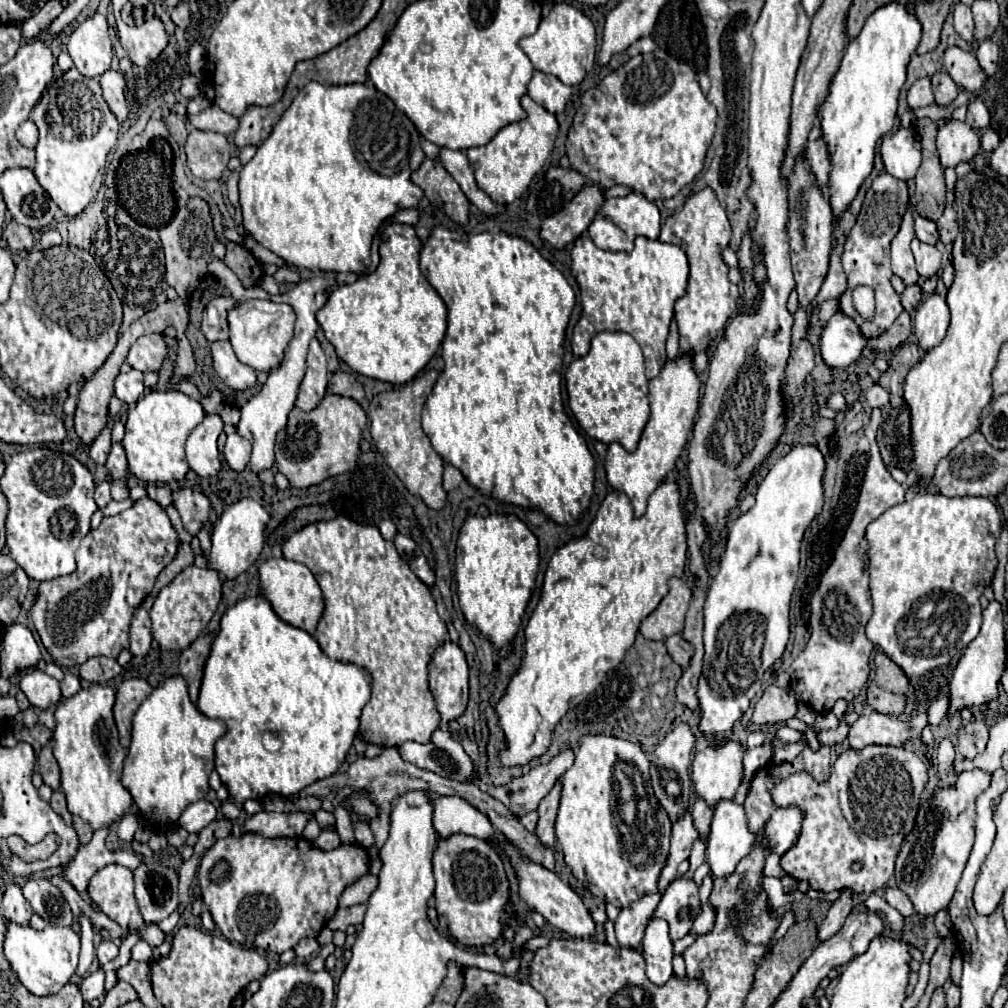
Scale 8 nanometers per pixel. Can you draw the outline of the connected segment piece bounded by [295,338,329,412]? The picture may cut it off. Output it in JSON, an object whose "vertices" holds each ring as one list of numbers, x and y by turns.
{"vertices":[[313,338,309,344,309,352,307,352,307,372,305,378,299,386,299,394,297,394,297,402,295,406,309,412,313,410,325,396,327,390,327,358,319,346,319,340]]}

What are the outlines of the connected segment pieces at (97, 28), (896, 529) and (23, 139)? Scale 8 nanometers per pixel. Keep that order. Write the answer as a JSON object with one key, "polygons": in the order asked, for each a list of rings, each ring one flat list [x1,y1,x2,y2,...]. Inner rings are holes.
{"polygons":[[[93,14,77,24,67,44,69,56,75,68,89,78,97,78,111,68,113,46,107,32,107,20,101,14]],[[917,492,911,500,887,508,877,520,867,528,869,542,869,590,873,598,873,616,867,622,867,638,885,652,893,662,897,662,903,672,913,676,923,676,925,672,949,664,949,660,965,650,965,646,979,634,981,628,981,606,979,598,985,586,991,584,997,558,995,542,1001,534,1001,512,999,508,983,496,961,496,947,498,943,494],[949,594,949,614,935,614,935,606,941,598]],[[31,120,23,122,23,124,19,126,19,130,17,130,17,138,19,138,19,142,21,142,23,146,35,148,35,144,37,144,37,126,35,126]]]}

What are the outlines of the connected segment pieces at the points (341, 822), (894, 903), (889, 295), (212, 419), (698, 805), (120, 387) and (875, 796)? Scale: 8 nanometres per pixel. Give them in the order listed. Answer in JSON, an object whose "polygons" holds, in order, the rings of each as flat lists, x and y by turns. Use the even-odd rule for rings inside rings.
{"polygons":[[[335,808,335,818,337,818,337,834,341,838,343,844,355,844,355,836,353,836,353,828,351,828,351,818,349,812,345,808]],[[887,888,885,890,885,900,891,908,895,908,901,916,913,916,915,908,913,902,909,900,909,896,905,892,901,892,899,888]],[[881,172,871,188,865,194,865,210,859,212,855,226,851,228,847,242,845,242,845,252,843,252,843,268,845,268,845,276,847,276,847,290,839,296,839,310,849,316,853,322,857,322,861,334,865,338,877,338,883,332,887,332,891,328,891,324,895,322,895,318,903,312,901,306,901,296,893,290,891,286,891,262,889,262,889,244,893,240,893,236,899,232,899,224,903,220,905,208,909,202,909,188,903,180,893,178,887,172],[855,286,871,286,875,290,875,302,877,302,877,310,875,310,875,318,871,322,865,322,851,300,853,288]],[[207,414,201,424,197,424,185,442,187,462,193,472,203,478,215,476,221,470,217,438,223,432,223,420,219,414]],[[695,796,695,802,691,806,691,814,693,814,693,820,695,820,695,828,699,830,699,836,707,838,709,826,711,826,711,818,713,818,713,810,709,808,709,804,705,804,705,800]],[[131,368,129,372,121,372,115,380,115,396,121,398,125,404,135,404,143,390,143,372,139,370]],[[865,746,863,750,845,750,833,764,827,782,817,782,807,772,797,772,781,780,771,792,775,804,783,808,799,806,805,812,797,844,781,858,783,870,791,878,809,880,813,888,825,892,843,888,851,888,853,892,861,894,879,892,893,878,897,852,915,824,919,796,925,784,927,784,927,766,919,760,915,752,897,746],[855,862,863,864,859,872,851,870]]]}

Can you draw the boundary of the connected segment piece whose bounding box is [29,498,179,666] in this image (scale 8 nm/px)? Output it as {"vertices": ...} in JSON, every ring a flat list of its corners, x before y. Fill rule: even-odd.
{"vertices":[[141,498,133,508,123,510,117,516,105,516,101,524,81,540,81,546,77,550,77,570,69,576,41,582,37,600,29,612,35,630,39,632,41,642,55,664,81,666,93,656,117,658,121,650,129,648,129,624,133,612,153,590,159,572,175,558,177,546,177,530,173,528,165,510,151,498]]}

